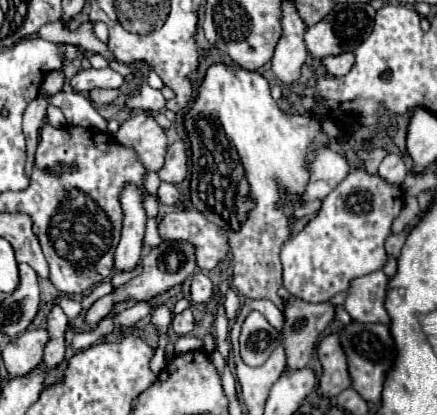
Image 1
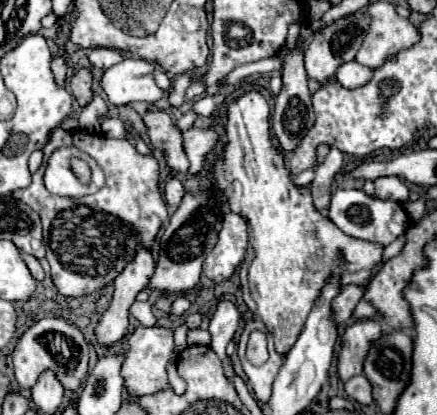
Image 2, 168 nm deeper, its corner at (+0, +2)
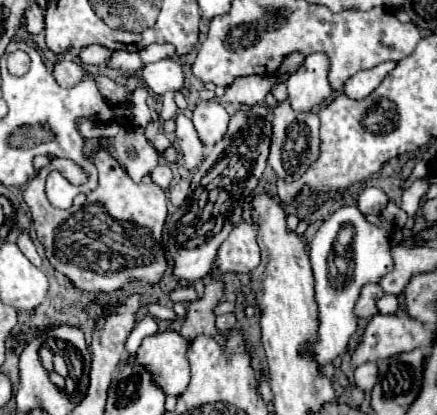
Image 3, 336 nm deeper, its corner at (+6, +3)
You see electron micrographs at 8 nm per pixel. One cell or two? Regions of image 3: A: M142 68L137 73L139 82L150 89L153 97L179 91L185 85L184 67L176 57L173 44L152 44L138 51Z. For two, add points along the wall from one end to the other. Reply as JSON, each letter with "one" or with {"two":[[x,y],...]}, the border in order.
{"A":{"two":[[175,57],[162,58],[142,66]]}}

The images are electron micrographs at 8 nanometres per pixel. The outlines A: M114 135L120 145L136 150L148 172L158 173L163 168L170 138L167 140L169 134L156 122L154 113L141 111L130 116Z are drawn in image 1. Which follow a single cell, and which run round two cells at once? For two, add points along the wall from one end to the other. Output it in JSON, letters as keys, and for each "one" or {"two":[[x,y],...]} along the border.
{"A":"one"}

